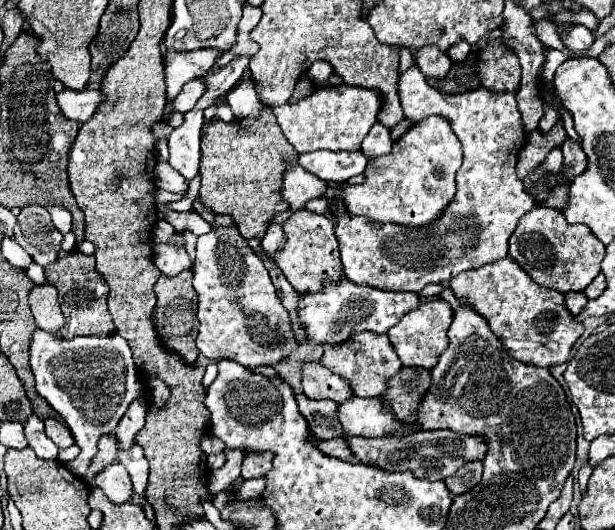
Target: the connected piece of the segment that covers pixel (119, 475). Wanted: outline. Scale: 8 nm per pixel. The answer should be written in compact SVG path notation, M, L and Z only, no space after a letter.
M111 464L105 470L101 470L93 482L93 486L101 488L105 492L105 496L115 502L115 504L123 504L131 500L133 494L133 486L131 486L131 478L127 474L127 470L121 464Z

